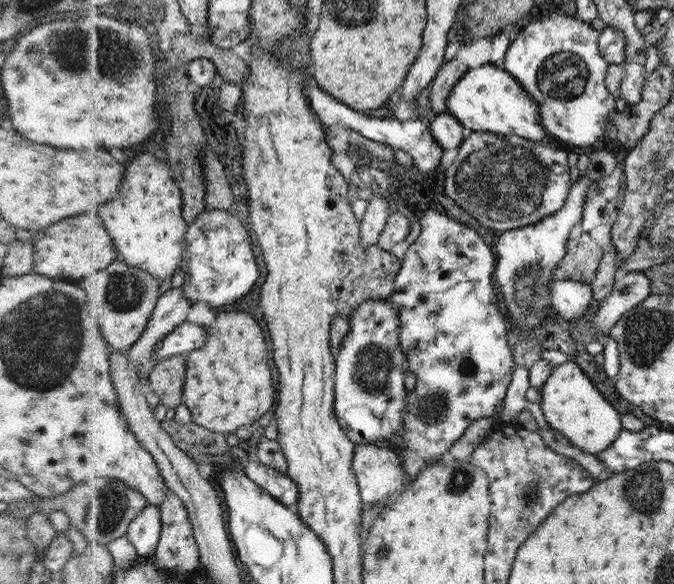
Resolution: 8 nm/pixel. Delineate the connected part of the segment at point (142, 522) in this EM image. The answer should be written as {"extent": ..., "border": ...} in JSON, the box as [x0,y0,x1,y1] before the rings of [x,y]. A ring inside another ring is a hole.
{"extent":[128,504,163,556],"border":[[[150,504],[138,518],[132,521],[128,535],[141,556],[154,556],[163,535],[161,508]]]}

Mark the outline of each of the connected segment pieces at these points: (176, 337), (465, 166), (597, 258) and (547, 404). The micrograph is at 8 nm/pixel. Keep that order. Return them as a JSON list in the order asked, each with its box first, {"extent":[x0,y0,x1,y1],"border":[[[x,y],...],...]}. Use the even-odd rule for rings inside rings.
[{"extent":[157,321,209,360],"border":[[[188,321],[161,342],[157,356],[160,360],[165,360],[174,356],[189,354],[206,346],[208,339],[209,332],[206,326]]]},{"extent":[441,131,570,234],"border":[[[472,131],[468,138],[465,138],[458,147],[458,155],[455,160],[448,166],[448,169],[442,170],[441,182],[443,182],[445,193],[447,196],[455,200],[458,206],[462,207],[470,216],[473,216],[483,224],[486,228],[492,229],[498,234],[505,233],[507,230],[512,230],[515,228],[521,228],[522,226],[534,225],[535,222],[542,221],[544,217],[550,214],[558,213],[560,209],[567,202],[567,198],[570,196],[570,168],[568,168],[568,160],[566,160],[566,152],[556,150],[552,148],[552,144],[537,143],[516,135],[505,135],[498,133],[482,132],[482,131]]]},{"extent":[558,233,604,285],"border":[[[582,233],[582,236],[569,240],[566,248],[566,254],[558,266],[561,276],[590,285],[604,254],[602,247],[590,238],[589,233]]]},{"extent":[540,360,620,456],"border":[[[572,360],[556,365],[541,390],[540,406],[547,425],[564,436],[572,446],[594,456],[613,445],[620,433],[620,414],[614,406],[594,388],[592,380],[572,364]]]}]

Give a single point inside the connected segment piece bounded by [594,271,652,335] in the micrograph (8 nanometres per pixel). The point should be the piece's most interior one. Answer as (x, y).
(635, 287)

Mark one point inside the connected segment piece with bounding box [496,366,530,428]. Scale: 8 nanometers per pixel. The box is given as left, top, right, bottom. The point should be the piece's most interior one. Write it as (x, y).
(514, 402)

